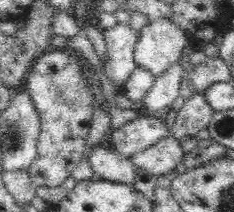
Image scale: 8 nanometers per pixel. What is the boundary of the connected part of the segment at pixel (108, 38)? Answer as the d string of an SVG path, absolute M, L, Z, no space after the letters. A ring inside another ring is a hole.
M119 23L102 31L106 44L106 59L101 60L105 75L111 83L121 87L138 66L135 63L135 47L141 40L142 31L133 29L130 23Z

